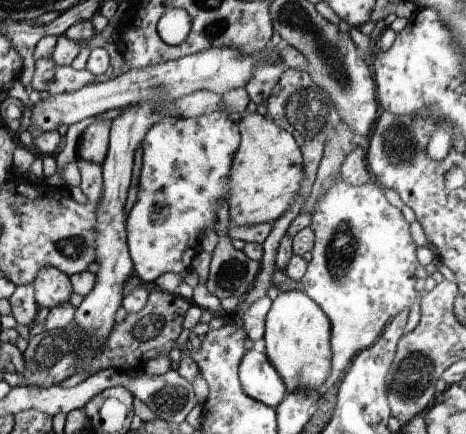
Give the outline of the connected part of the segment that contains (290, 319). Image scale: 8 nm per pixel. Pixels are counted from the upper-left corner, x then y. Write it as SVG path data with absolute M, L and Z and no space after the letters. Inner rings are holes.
M291 290L280 293L268 312L264 340L273 368L291 390L319 390L331 374L332 350L330 344L331 321L321 306L305 291Z

